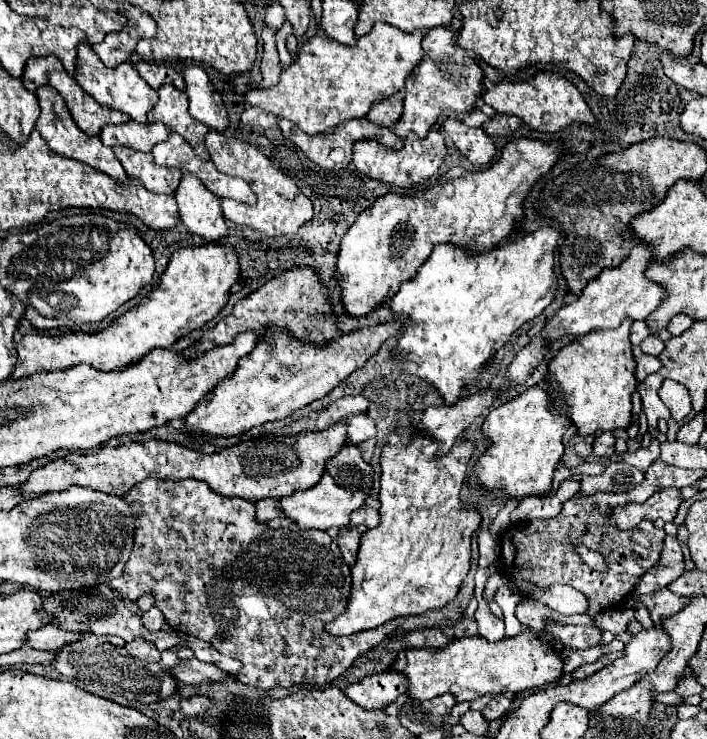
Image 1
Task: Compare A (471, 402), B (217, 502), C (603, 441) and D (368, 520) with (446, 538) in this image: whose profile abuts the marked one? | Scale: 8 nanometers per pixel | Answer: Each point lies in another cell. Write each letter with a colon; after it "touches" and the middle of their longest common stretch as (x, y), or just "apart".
A: touches (438, 441)
B: touches (345, 610)
C: apart
D: touches (379, 521)

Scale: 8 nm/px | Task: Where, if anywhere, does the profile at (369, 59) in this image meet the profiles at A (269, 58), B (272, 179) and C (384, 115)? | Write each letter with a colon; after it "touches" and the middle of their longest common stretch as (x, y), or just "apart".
A: touches (269, 86)
B: apart
C: touches (381, 100)

